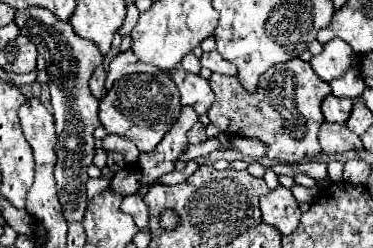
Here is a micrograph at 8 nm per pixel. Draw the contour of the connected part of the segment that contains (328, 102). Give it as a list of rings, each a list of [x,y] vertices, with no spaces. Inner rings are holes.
[[[329,95],[329,97],[325,97],[325,101],[321,105],[321,111],[323,111],[325,121],[345,123],[347,117],[349,117],[349,113],[351,113],[351,107],[353,107],[351,99],[341,99],[341,97]]]

